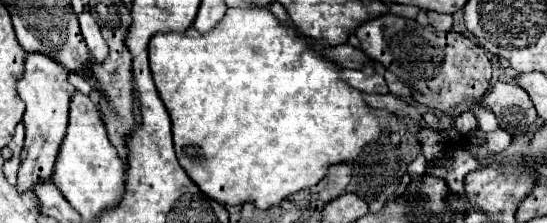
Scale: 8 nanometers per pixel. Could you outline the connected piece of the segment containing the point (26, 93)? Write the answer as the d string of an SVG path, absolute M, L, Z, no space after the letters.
M26 53L24 73L18 79L18 95L26 105L24 127L26 127L26 143L22 149L22 163L18 171L18 187L20 191L32 189L34 183L50 179L54 171L54 161L60 149L60 143L66 135L68 125L68 105L74 95L74 87L68 81L70 71L56 63L52 57L44 53Z

